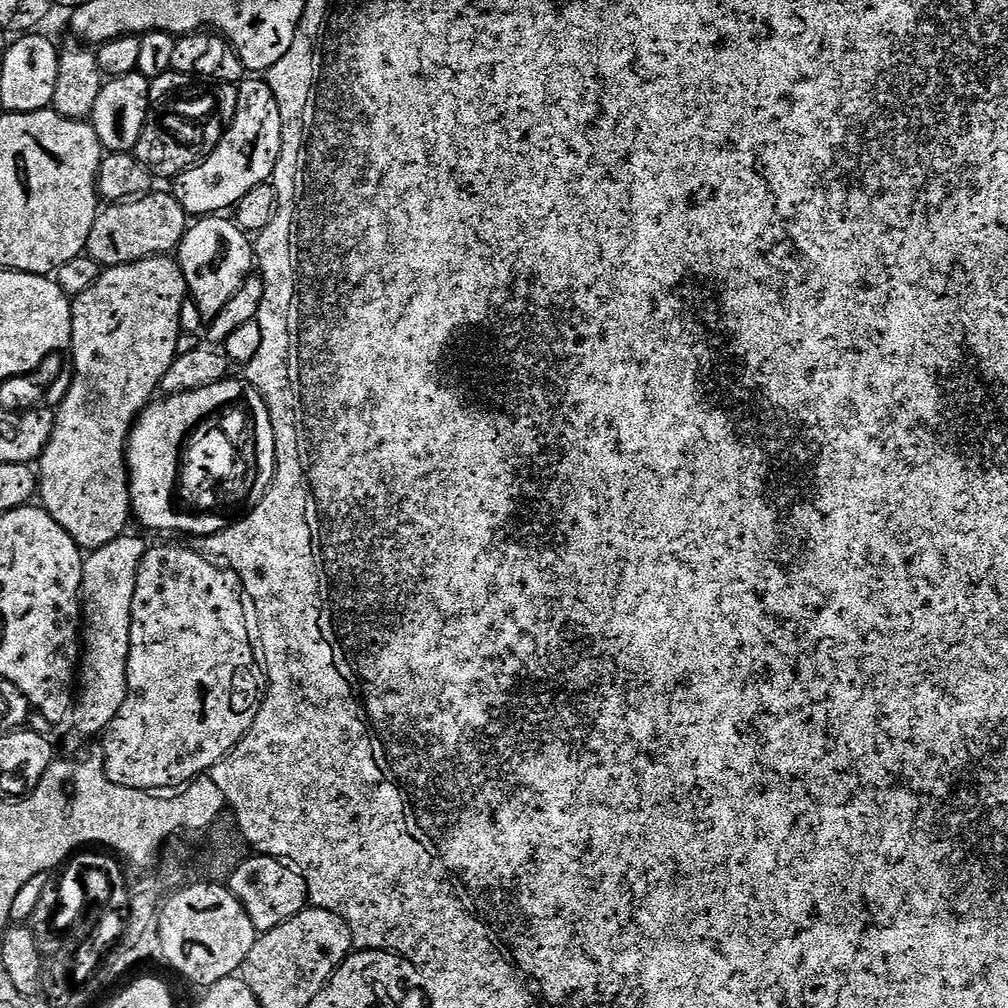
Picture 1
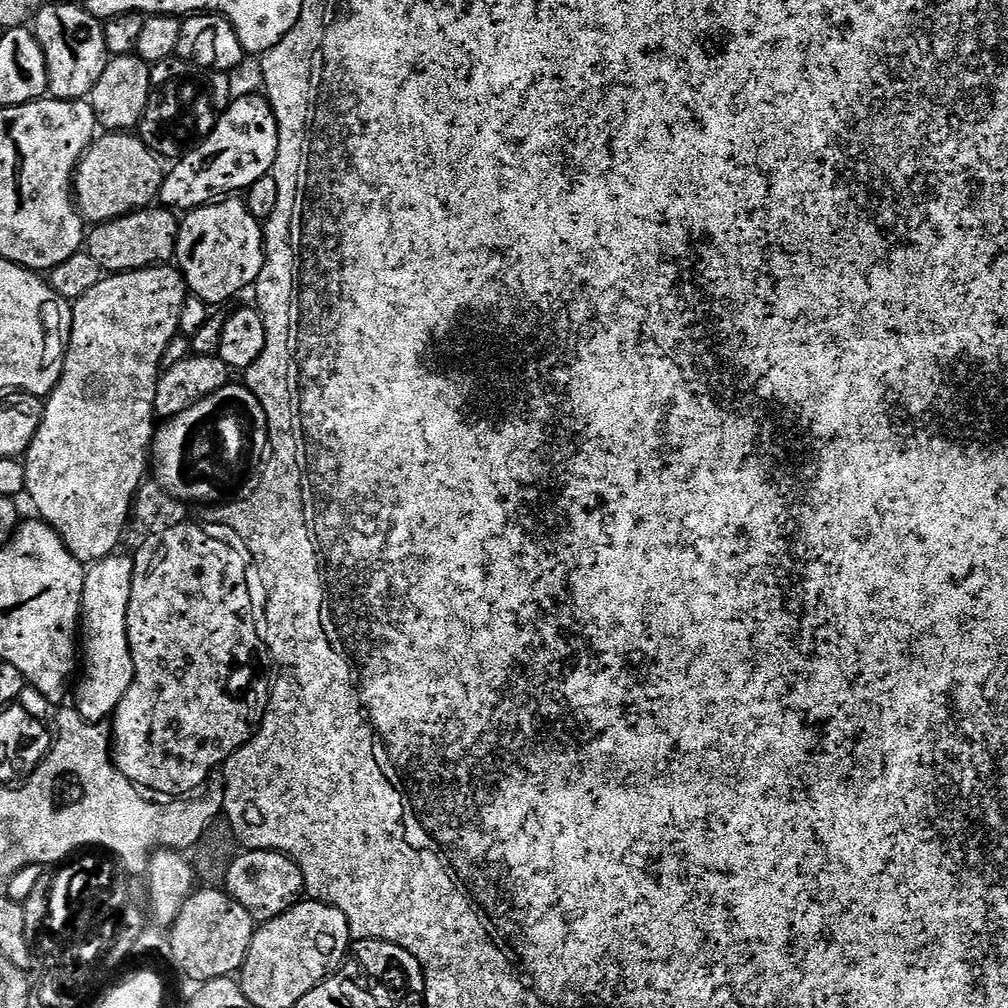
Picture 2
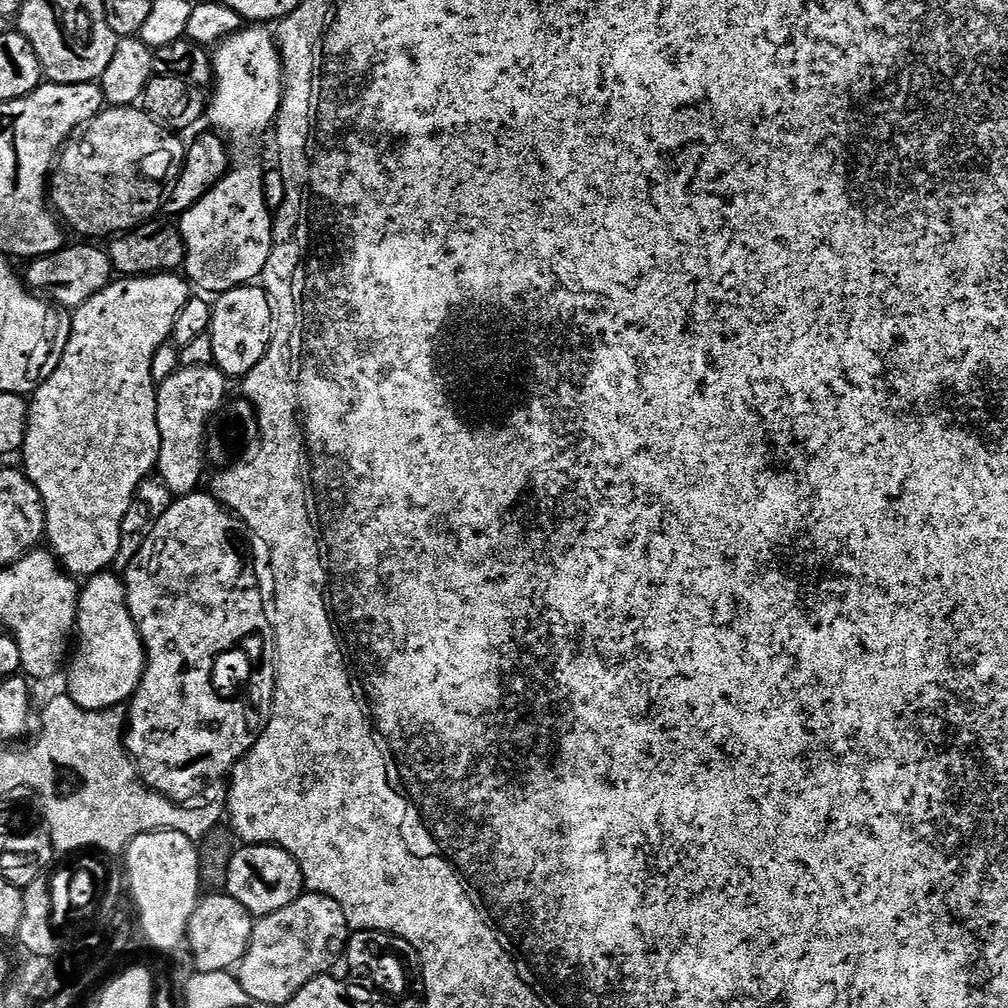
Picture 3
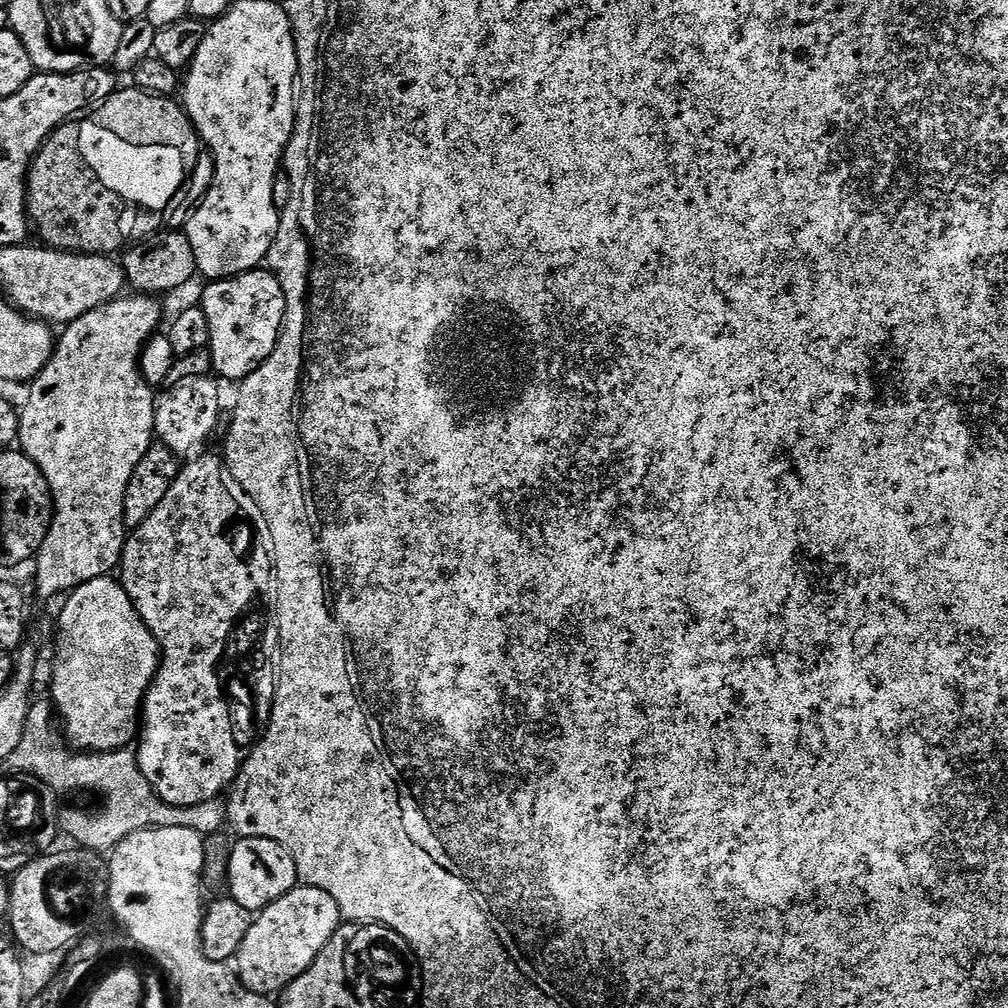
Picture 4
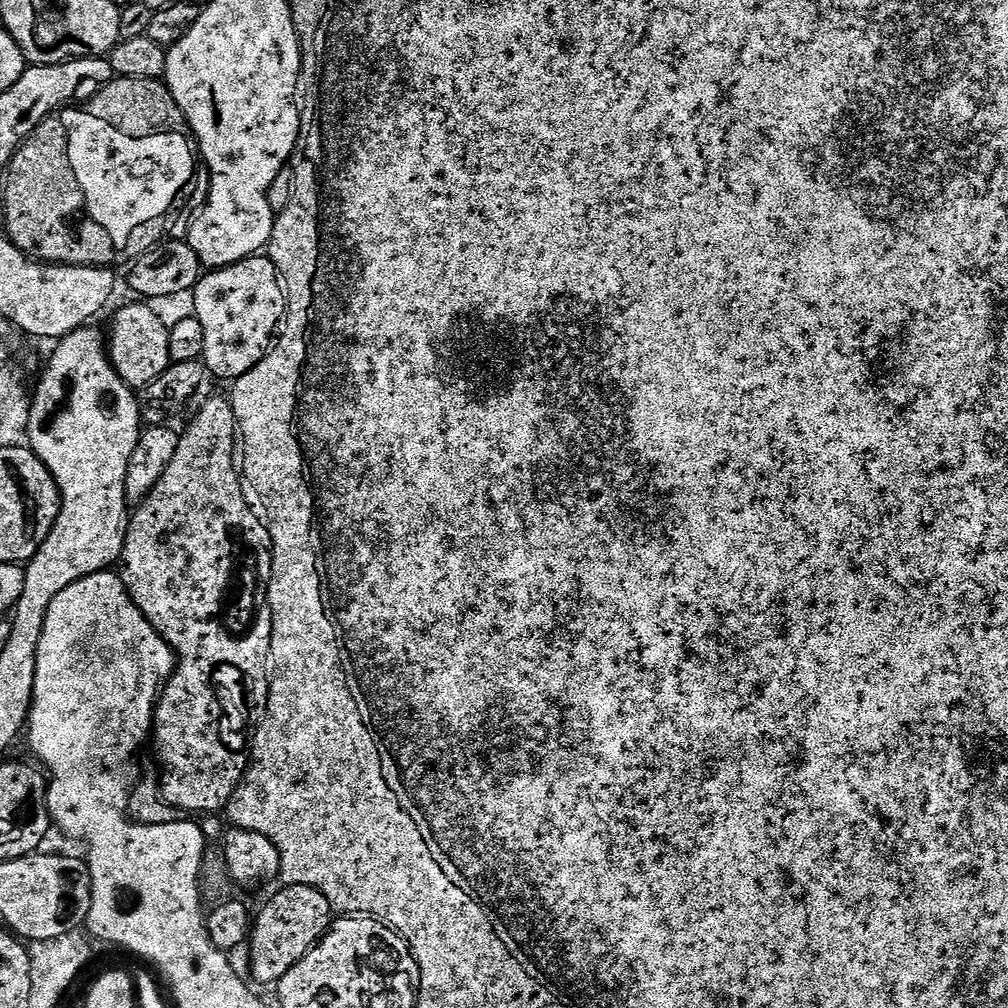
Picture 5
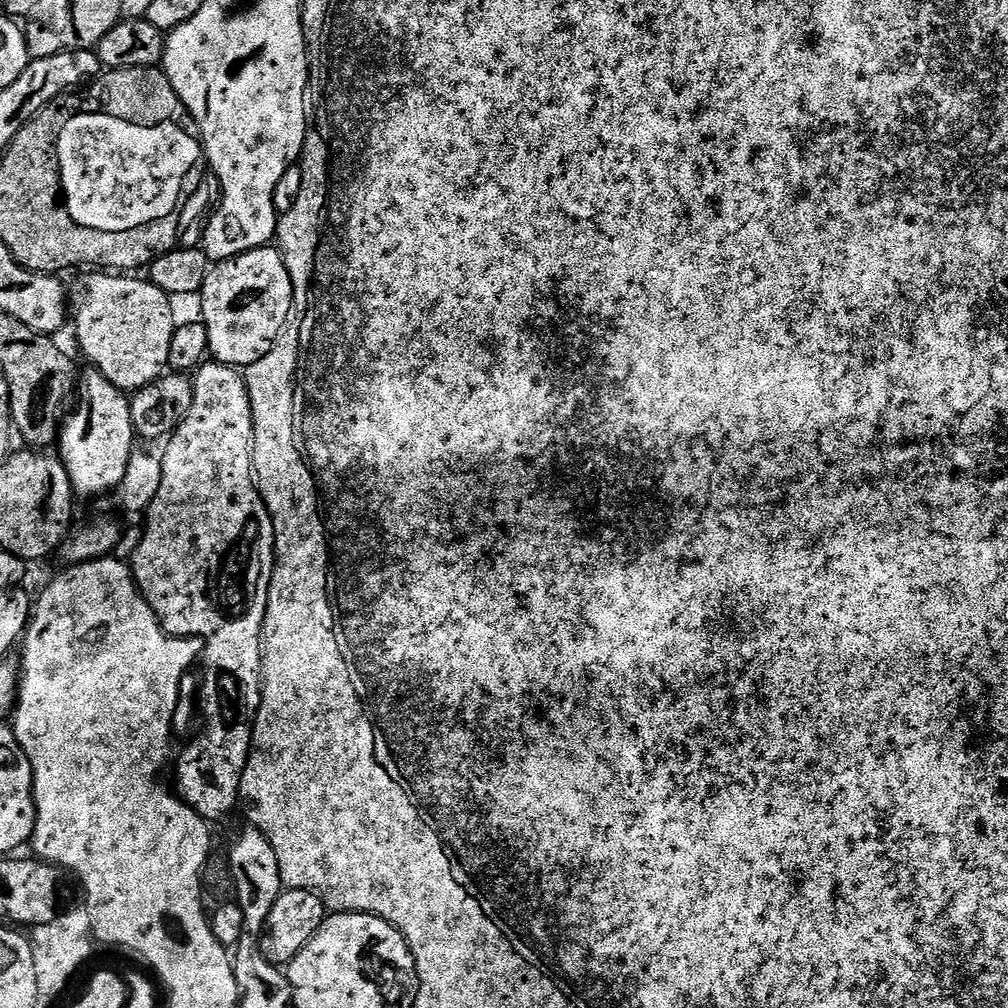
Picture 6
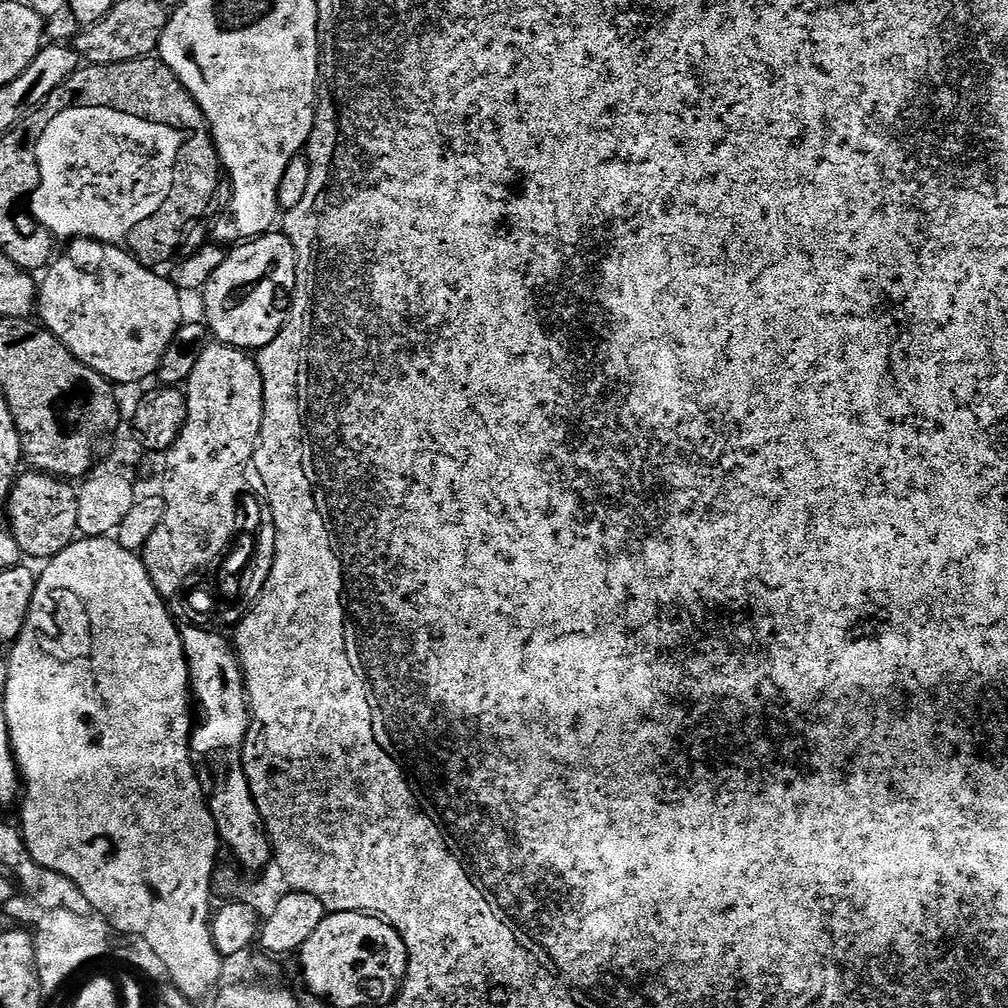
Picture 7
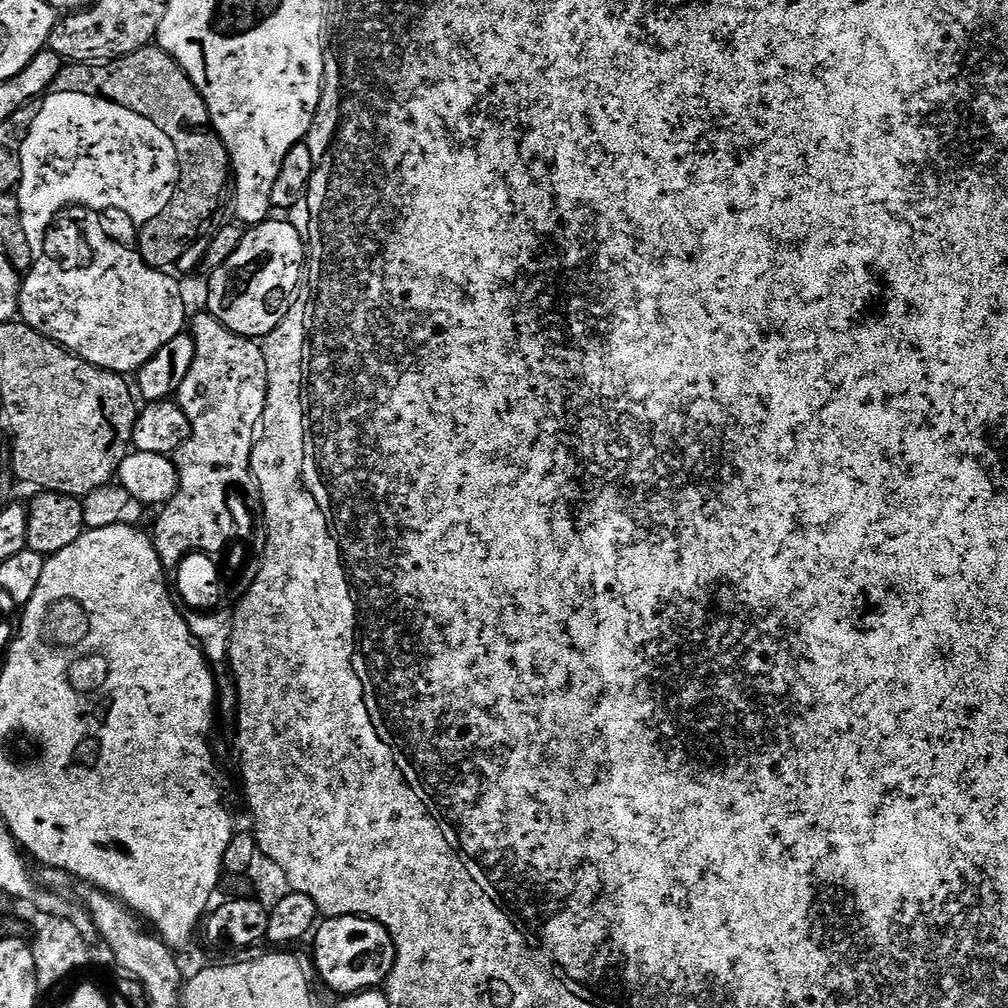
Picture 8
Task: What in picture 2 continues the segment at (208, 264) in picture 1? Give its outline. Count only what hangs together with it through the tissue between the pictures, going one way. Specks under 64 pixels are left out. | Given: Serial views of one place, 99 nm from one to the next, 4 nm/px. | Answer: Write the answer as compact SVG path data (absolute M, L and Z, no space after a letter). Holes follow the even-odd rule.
M224 198L189 211L180 220L175 263L191 295L209 306L224 304L243 288L251 289L264 265L264 230L240 198Z

